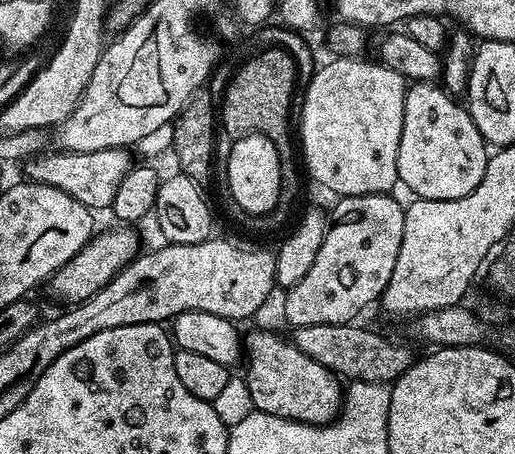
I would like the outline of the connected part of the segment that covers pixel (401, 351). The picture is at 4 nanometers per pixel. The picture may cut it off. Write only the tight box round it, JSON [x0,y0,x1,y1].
[291,323,415,383]

